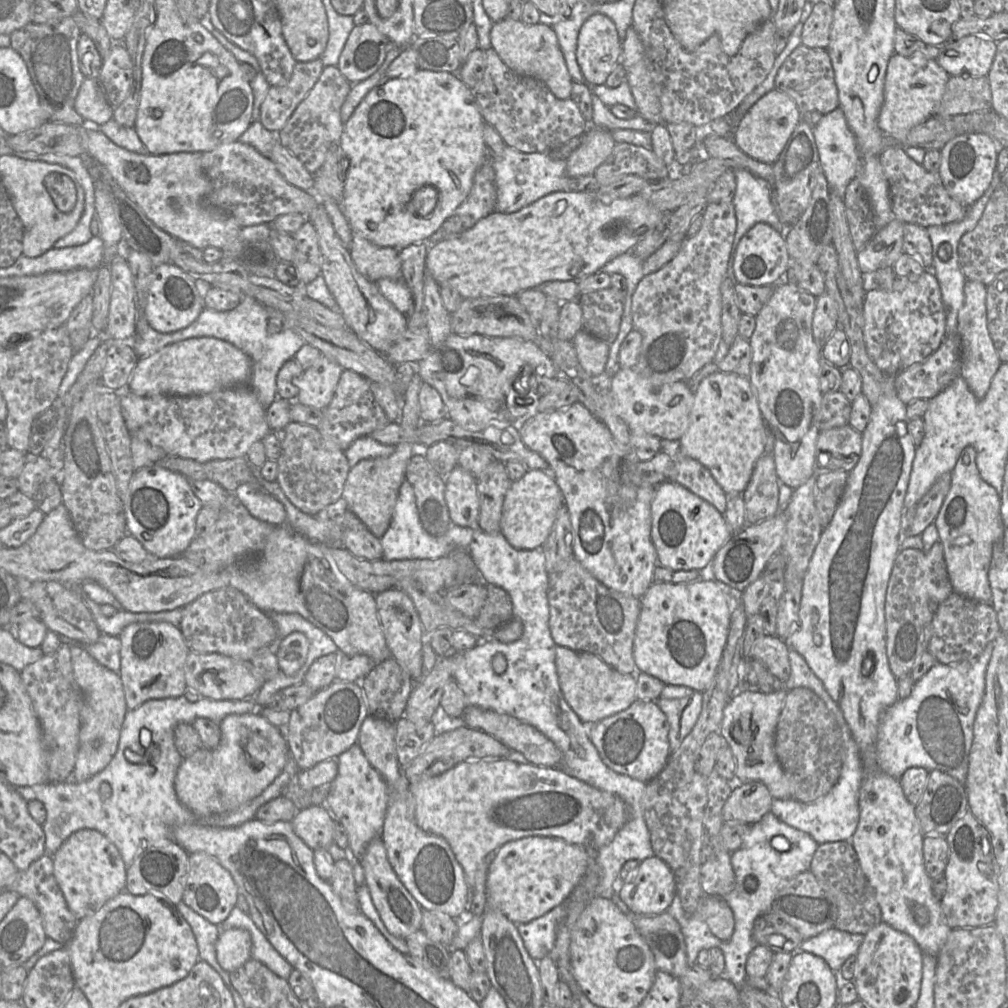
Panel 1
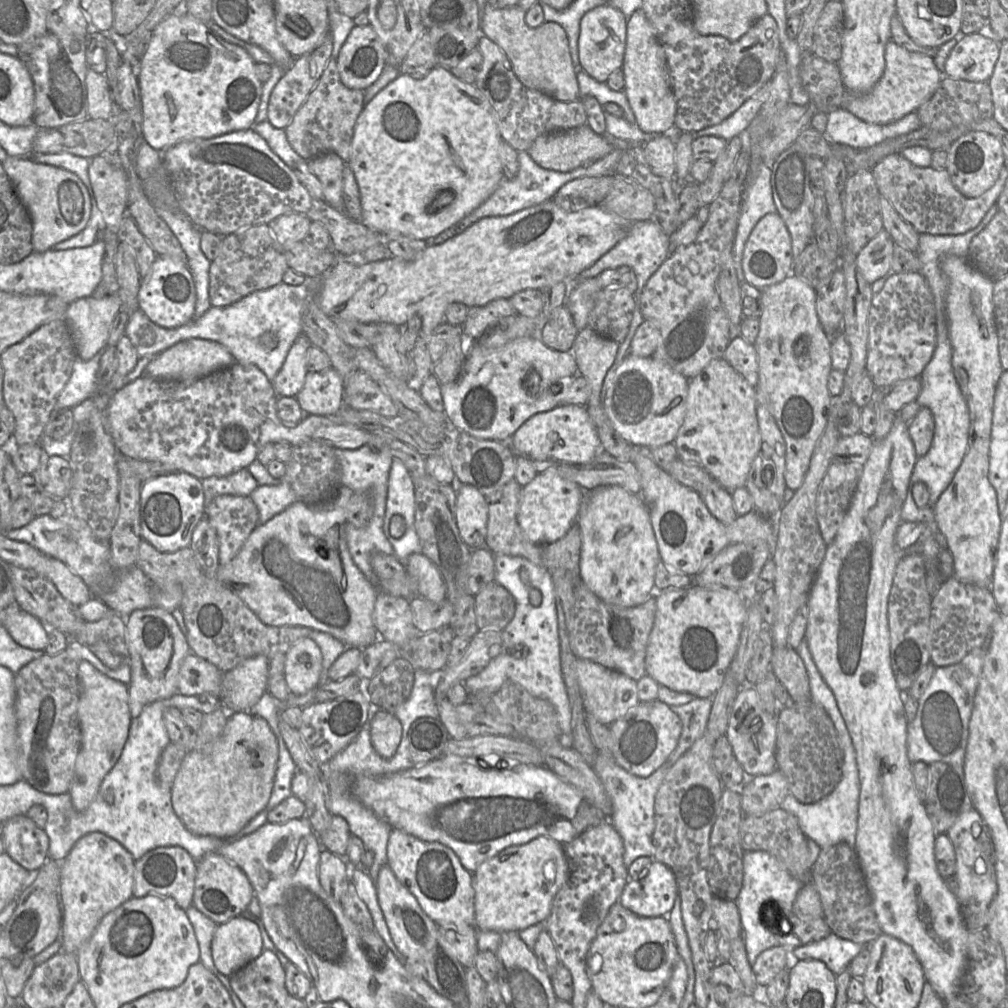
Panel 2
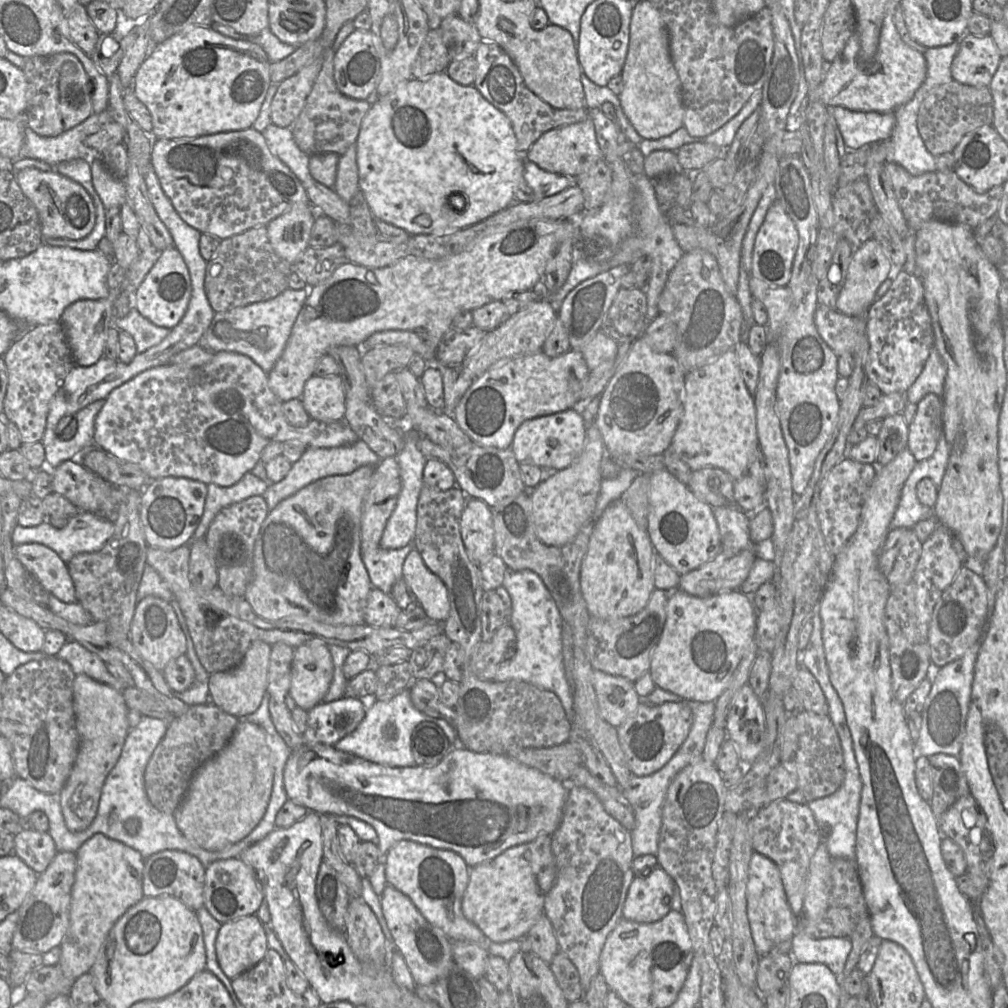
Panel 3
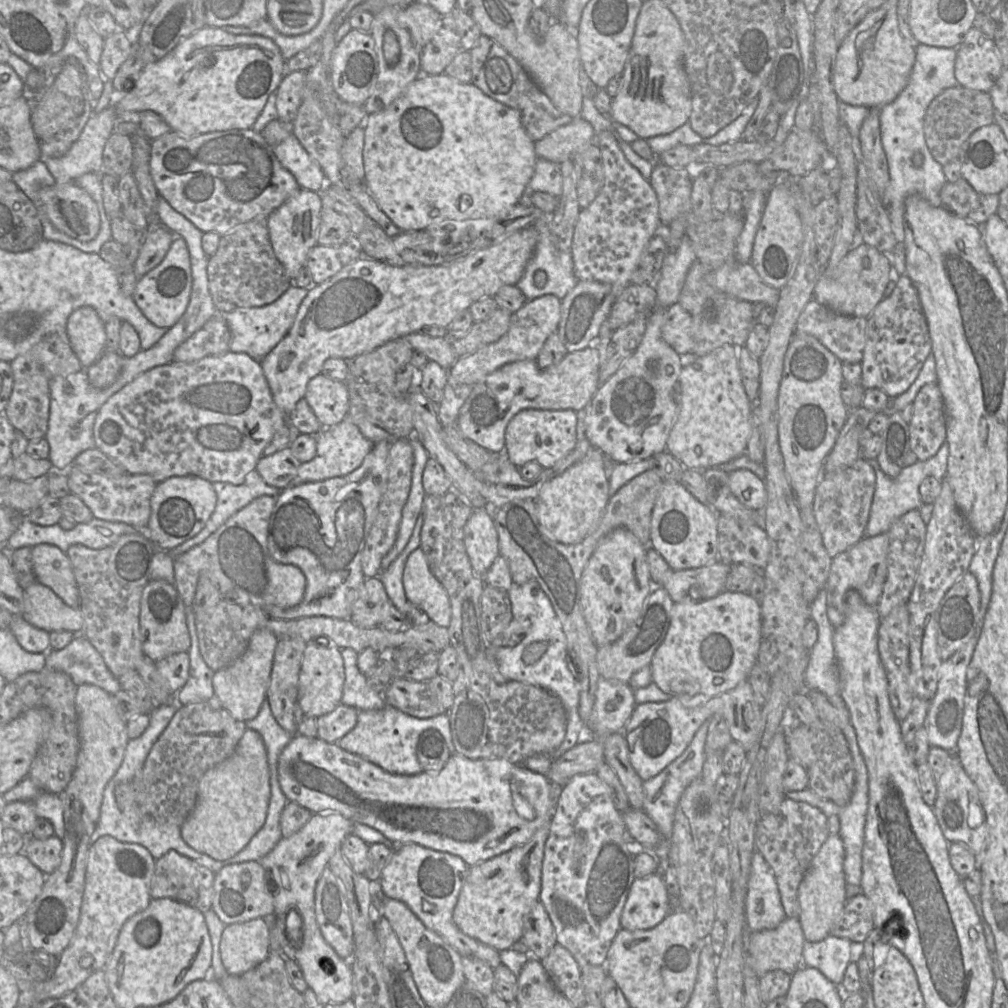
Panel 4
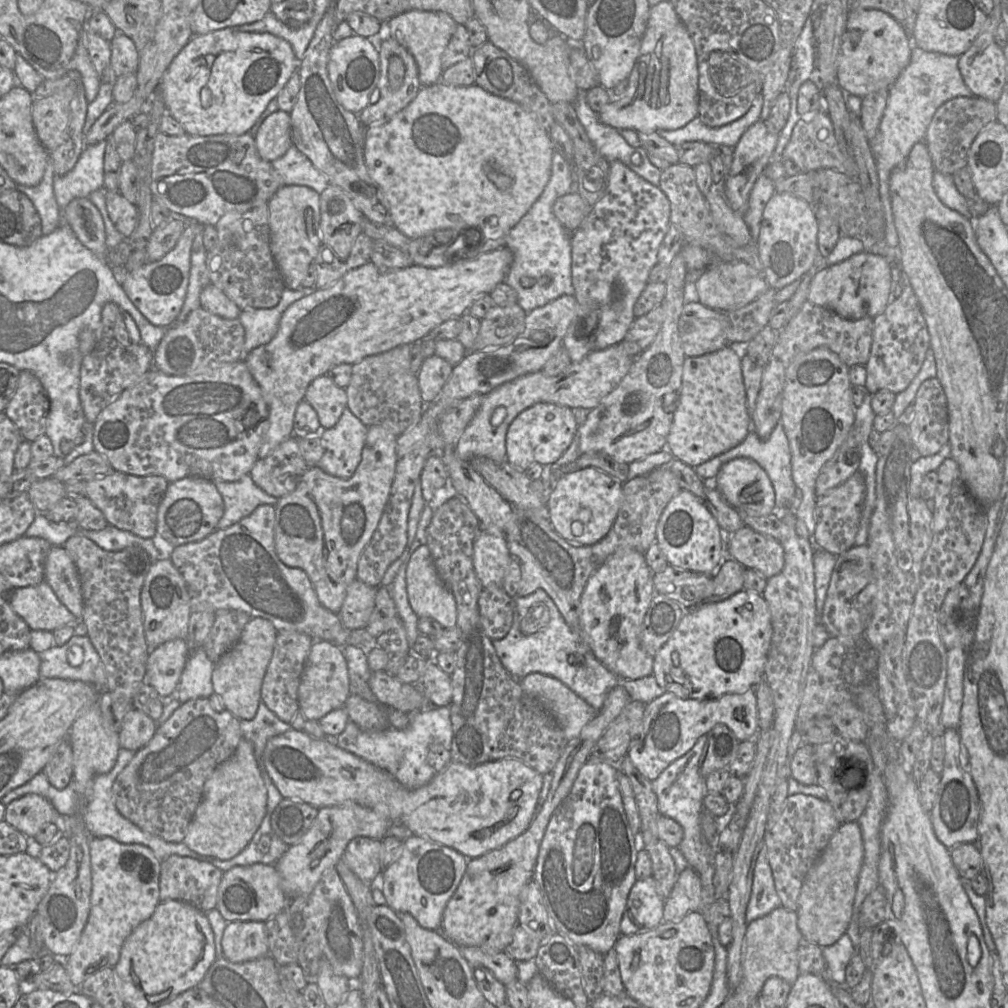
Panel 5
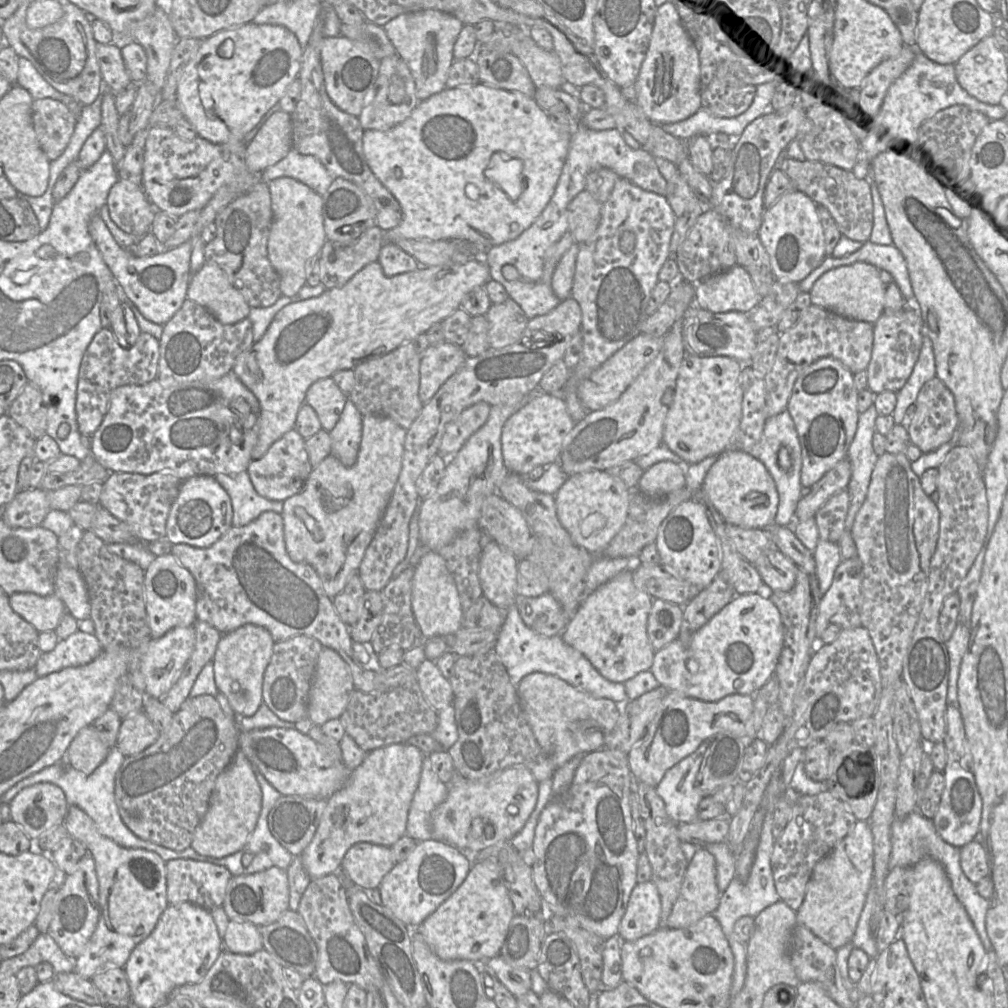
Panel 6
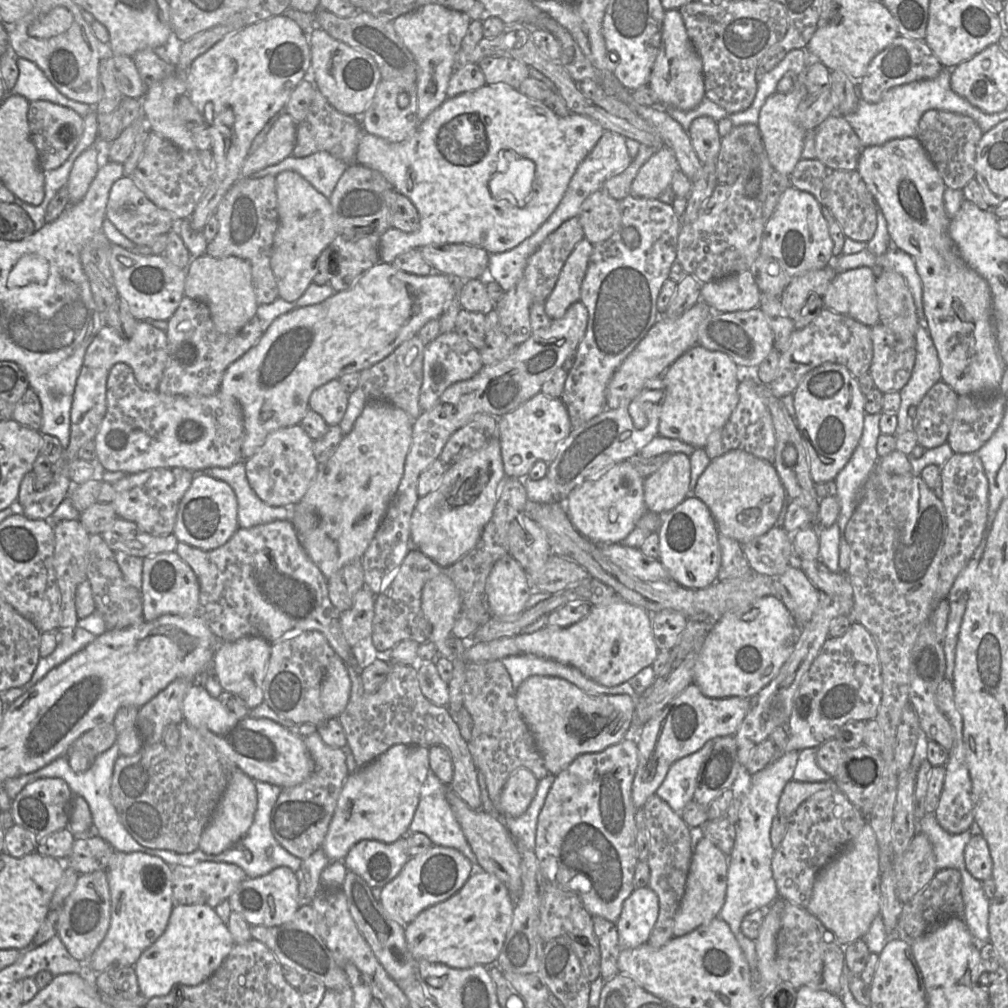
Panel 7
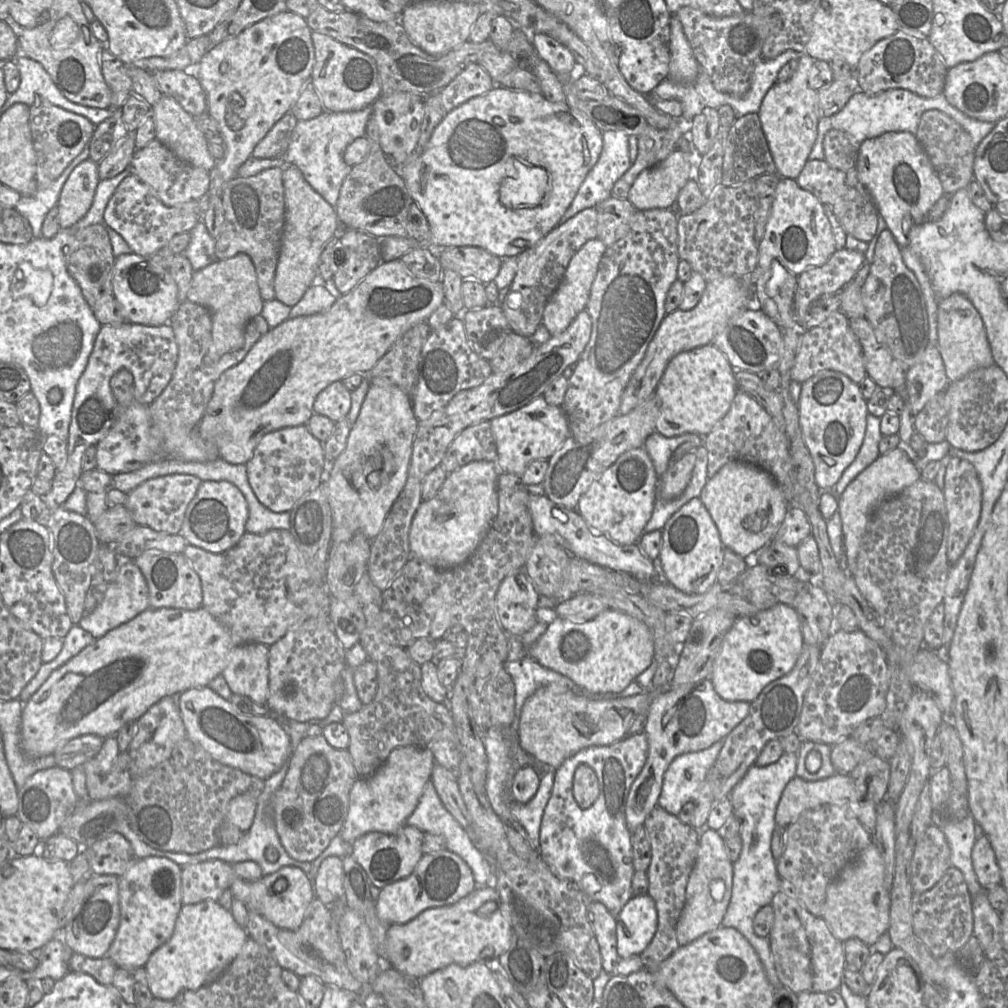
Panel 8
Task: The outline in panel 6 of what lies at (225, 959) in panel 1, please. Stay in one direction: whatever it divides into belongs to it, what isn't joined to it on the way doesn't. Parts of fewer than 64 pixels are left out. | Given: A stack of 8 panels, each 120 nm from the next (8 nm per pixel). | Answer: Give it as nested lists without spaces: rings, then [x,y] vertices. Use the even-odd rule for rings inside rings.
[[[230,920],[223,946],[235,954],[251,955],[263,949],[259,927],[251,922]]]

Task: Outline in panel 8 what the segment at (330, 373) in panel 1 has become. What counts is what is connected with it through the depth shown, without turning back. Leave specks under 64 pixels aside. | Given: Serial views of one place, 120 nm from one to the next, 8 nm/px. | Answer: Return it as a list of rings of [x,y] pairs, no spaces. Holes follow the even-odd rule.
[[[335,381],[323,389],[316,397],[313,411],[337,422],[347,417],[351,407],[351,391],[342,381]]]

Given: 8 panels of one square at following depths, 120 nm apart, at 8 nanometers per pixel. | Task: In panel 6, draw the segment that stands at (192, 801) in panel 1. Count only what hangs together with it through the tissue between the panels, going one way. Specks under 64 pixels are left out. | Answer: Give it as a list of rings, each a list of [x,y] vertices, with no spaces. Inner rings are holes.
[[[237,750],[231,764],[217,777],[209,808],[196,827],[191,842],[198,854],[224,858],[241,850],[257,824],[262,807],[262,792],[252,763],[241,750]]]

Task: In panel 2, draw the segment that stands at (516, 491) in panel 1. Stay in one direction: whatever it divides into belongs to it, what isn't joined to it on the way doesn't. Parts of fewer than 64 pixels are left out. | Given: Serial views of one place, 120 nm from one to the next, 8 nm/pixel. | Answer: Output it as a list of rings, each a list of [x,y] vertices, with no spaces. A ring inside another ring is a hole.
[[[554,468],[539,472],[529,484],[522,487],[518,523],[524,535],[534,544],[551,544],[563,538],[578,520],[584,492],[576,482],[564,478]]]

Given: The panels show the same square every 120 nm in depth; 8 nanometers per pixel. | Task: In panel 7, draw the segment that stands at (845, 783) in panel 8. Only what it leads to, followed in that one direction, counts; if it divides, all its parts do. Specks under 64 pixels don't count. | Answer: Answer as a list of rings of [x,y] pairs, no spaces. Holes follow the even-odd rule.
[[[833,779],[813,783],[790,780],[782,791],[778,813],[789,818],[805,800],[823,790],[838,789]]]

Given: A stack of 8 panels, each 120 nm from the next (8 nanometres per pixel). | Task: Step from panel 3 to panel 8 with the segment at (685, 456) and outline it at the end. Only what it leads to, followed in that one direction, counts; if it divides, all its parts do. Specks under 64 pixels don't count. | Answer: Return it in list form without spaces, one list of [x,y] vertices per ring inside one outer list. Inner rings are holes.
[[[706,344],[674,356],[668,363],[654,395],[658,398],[659,415],[655,430],[665,437],[674,437],[685,433],[706,436],[718,421],[727,413],[737,392],[734,377],[735,369],[726,356],[714,344]]]

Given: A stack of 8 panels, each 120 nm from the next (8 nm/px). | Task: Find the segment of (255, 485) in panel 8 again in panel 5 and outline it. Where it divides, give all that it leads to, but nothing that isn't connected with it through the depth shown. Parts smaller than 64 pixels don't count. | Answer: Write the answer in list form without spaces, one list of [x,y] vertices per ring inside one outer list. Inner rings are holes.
[[[292,435],[268,456],[259,458],[249,474],[259,488],[279,499],[294,490],[308,468],[298,438]]]

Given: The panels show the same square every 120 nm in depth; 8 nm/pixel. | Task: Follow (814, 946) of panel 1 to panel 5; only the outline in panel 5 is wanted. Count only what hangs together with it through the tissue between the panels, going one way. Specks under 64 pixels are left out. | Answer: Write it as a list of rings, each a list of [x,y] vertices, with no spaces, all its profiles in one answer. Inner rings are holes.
[[[844,933],[833,945],[822,947],[822,954],[826,963],[825,977],[829,984],[847,987],[845,973],[850,959],[857,953],[850,937]]]

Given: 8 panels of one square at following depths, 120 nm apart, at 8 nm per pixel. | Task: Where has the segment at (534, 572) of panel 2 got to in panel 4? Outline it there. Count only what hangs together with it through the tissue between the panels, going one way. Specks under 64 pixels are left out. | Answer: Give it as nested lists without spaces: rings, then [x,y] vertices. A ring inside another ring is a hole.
[[[535,579],[529,580],[522,585],[513,582],[508,593],[511,600],[513,618],[529,619],[531,628],[518,645],[497,649],[496,660],[499,670],[508,680],[521,681],[549,690],[559,697],[567,712],[567,732],[561,745],[553,751],[534,755],[523,762],[523,765],[529,770],[546,776],[552,763],[566,751],[581,741],[592,740],[592,735],[589,731],[586,731],[584,722],[579,715],[580,674],[578,667],[572,662],[572,657],[569,658],[567,638],[562,623],[540,584]],[[533,642],[546,642],[547,650],[538,662],[533,665],[527,665],[523,661],[523,652]]]

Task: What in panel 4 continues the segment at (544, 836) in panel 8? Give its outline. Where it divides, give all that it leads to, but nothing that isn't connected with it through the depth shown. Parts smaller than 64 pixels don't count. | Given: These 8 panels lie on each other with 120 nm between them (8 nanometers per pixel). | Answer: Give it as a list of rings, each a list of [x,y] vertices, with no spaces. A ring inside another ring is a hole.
[[[595,772],[576,775],[562,787],[545,843],[539,900],[552,921],[557,943],[572,954],[580,968],[605,966],[611,943],[621,929],[622,911],[636,879],[637,855],[628,848],[634,841],[615,807],[610,787]]]

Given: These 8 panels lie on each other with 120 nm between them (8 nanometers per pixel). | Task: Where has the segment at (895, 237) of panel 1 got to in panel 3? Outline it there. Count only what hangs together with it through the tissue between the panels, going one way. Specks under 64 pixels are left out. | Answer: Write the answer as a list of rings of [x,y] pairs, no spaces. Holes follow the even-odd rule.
[[[875,239],[866,241],[854,249],[845,283],[836,301],[836,310],[847,316],[864,316],[875,301],[875,295],[884,280],[887,279],[892,263],[881,244]]]

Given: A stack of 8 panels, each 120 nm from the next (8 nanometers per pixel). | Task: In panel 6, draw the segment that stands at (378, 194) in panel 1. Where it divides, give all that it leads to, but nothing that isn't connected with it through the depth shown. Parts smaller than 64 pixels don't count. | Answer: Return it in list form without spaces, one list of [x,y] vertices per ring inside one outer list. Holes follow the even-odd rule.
[[[479,82],[454,88],[446,87],[427,99],[419,101],[409,117],[389,130],[364,130],[362,147],[368,166],[397,199],[403,212],[401,223],[384,232],[384,241],[394,243],[399,238],[433,241],[460,239],[479,248],[490,248],[516,239],[539,217],[554,194],[568,154],[570,140],[571,134],[558,132],[550,123],[547,113],[533,98],[518,91],[498,89]]]

